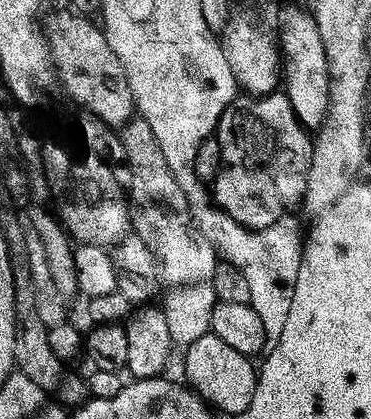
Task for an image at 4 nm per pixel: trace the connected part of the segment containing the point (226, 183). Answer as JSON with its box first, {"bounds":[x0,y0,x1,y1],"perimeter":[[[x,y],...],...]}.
{"bounds":[214,92,313,230],"perimeter":[[[277,92],[274,94],[265,94],[263,96],[238,96],[233,102],[224,109],[222,116],[218,120],[214,131],[214,143],[220,149],[220,171],[216,174],[216,190],[214,186],[214,200],[217,205],[223,206],[233,218],[237,218],[243,226],[247,226],[250,230],[261,230],[262,228],[270,228],[278,220],[289,217],[293,213],[292,210],[301,205],[306,192],[306,176],[310,168],[310,160],[312,159],[312,140],[313,135],[309,133],[300,115],[297,114],[295,108],[290,104],[287,94]]]}

